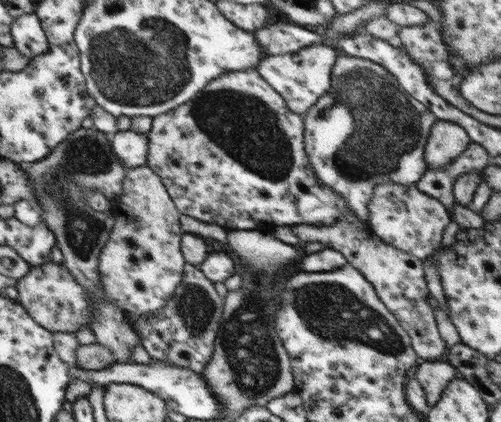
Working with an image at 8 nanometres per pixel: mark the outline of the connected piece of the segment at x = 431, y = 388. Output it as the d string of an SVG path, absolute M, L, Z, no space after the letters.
M422 360L411 373L423 388L429 406L435 406L447 383L459 376L454 366L436 360Z

